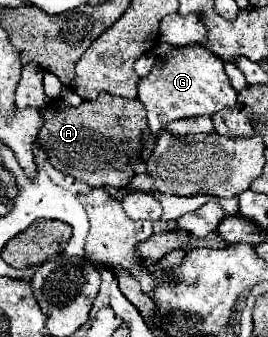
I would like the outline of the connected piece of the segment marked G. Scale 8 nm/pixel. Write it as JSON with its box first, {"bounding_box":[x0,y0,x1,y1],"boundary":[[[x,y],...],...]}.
{"bounding_box":[137,44,237,134],"boundary":[[[189,44],[169,50],[165,58],[157,57],[147,78],[139,80],[137,98],[143,102],[147,110],[149,128],[153,134],[163,130],[171,120],[215,114],[227,106],[235,104],[237,92],[233,90],[221,58],[209,52],[201,44]]]}

